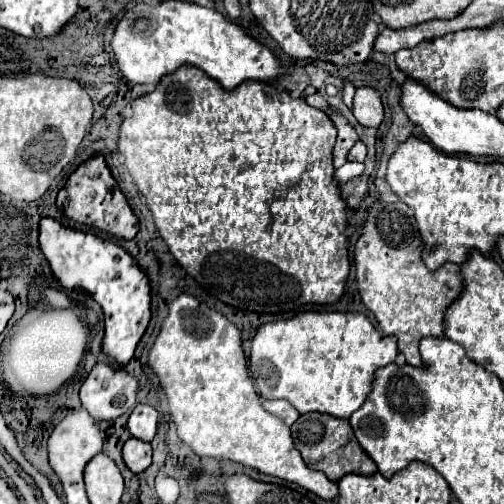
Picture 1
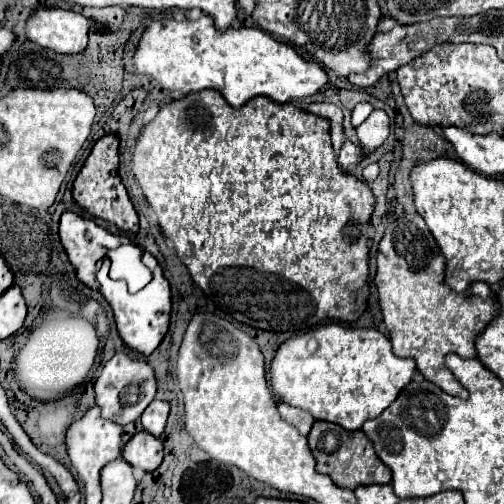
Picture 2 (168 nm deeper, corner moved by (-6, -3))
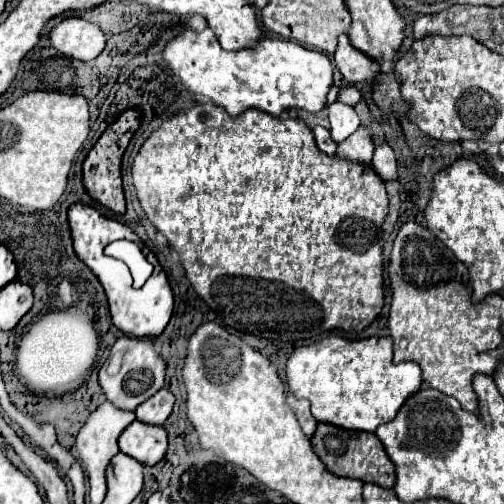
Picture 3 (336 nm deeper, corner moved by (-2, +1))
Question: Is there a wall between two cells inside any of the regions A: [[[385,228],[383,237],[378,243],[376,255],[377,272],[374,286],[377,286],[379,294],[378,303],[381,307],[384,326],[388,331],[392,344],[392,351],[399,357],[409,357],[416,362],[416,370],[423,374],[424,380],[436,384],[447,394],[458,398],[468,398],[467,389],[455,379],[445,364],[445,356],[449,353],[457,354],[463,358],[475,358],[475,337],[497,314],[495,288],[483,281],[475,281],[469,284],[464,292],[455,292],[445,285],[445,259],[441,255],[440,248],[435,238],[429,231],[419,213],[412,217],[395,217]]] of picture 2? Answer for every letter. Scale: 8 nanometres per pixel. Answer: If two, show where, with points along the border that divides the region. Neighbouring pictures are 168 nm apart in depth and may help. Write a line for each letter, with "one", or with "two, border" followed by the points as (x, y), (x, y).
A: one

